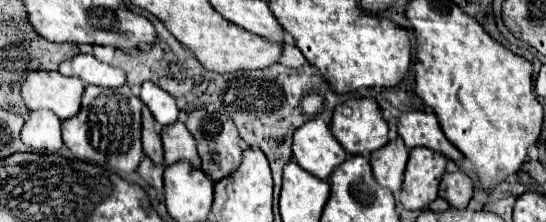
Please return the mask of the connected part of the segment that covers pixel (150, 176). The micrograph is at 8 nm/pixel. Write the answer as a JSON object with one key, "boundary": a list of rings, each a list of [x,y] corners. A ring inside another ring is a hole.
{"boundary":[[[144,157],[142,159],[142,163],[140,163],[140,167],[138,167],[138,173],[142,175],[142,179],[150,185],[150,187],[154,187],[154,189],[162,189],[162,167],[158,167],[158,165],[154,165],[148,157]]]}

